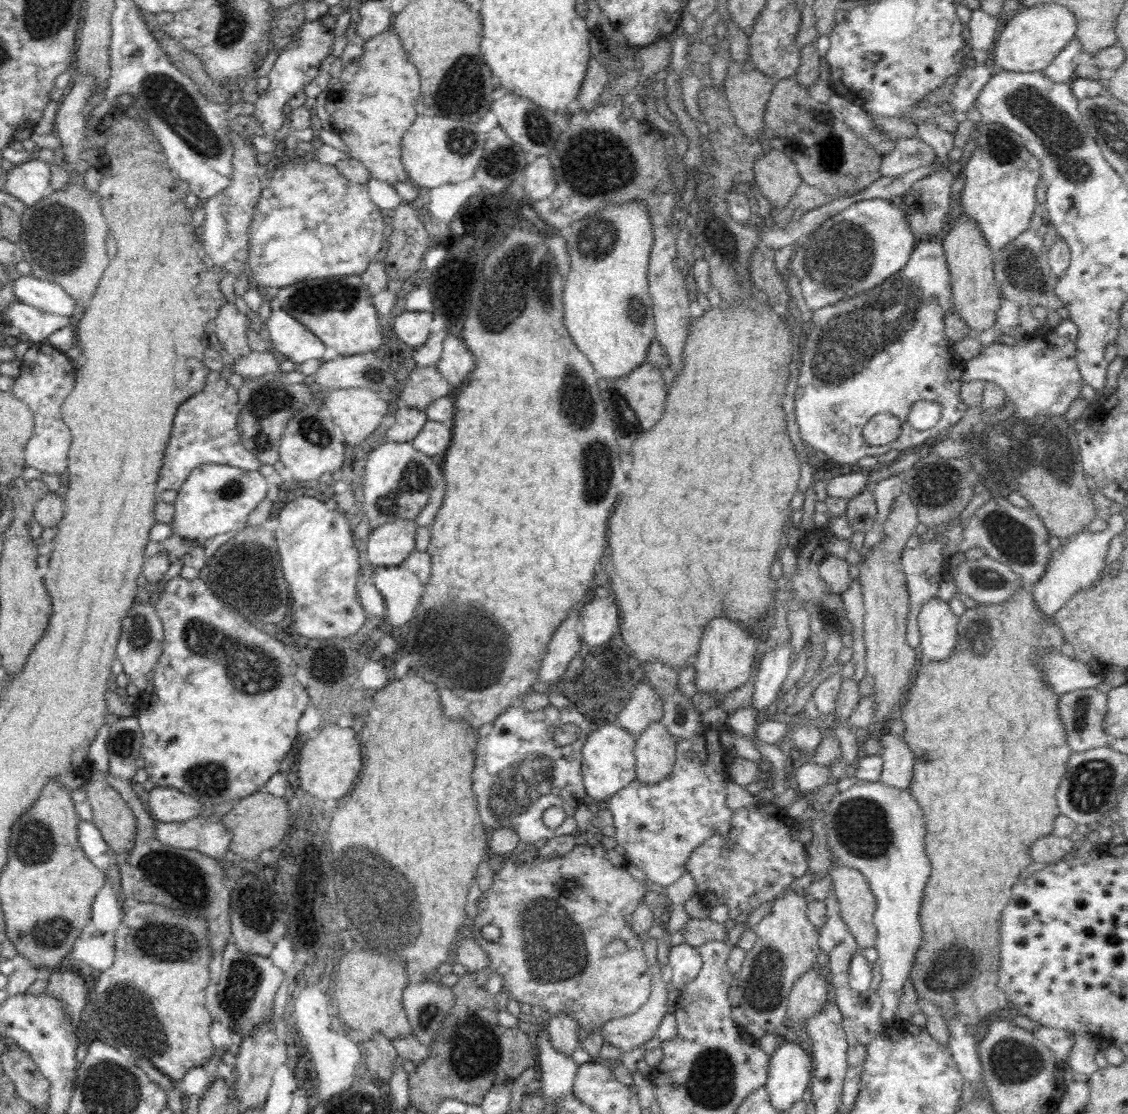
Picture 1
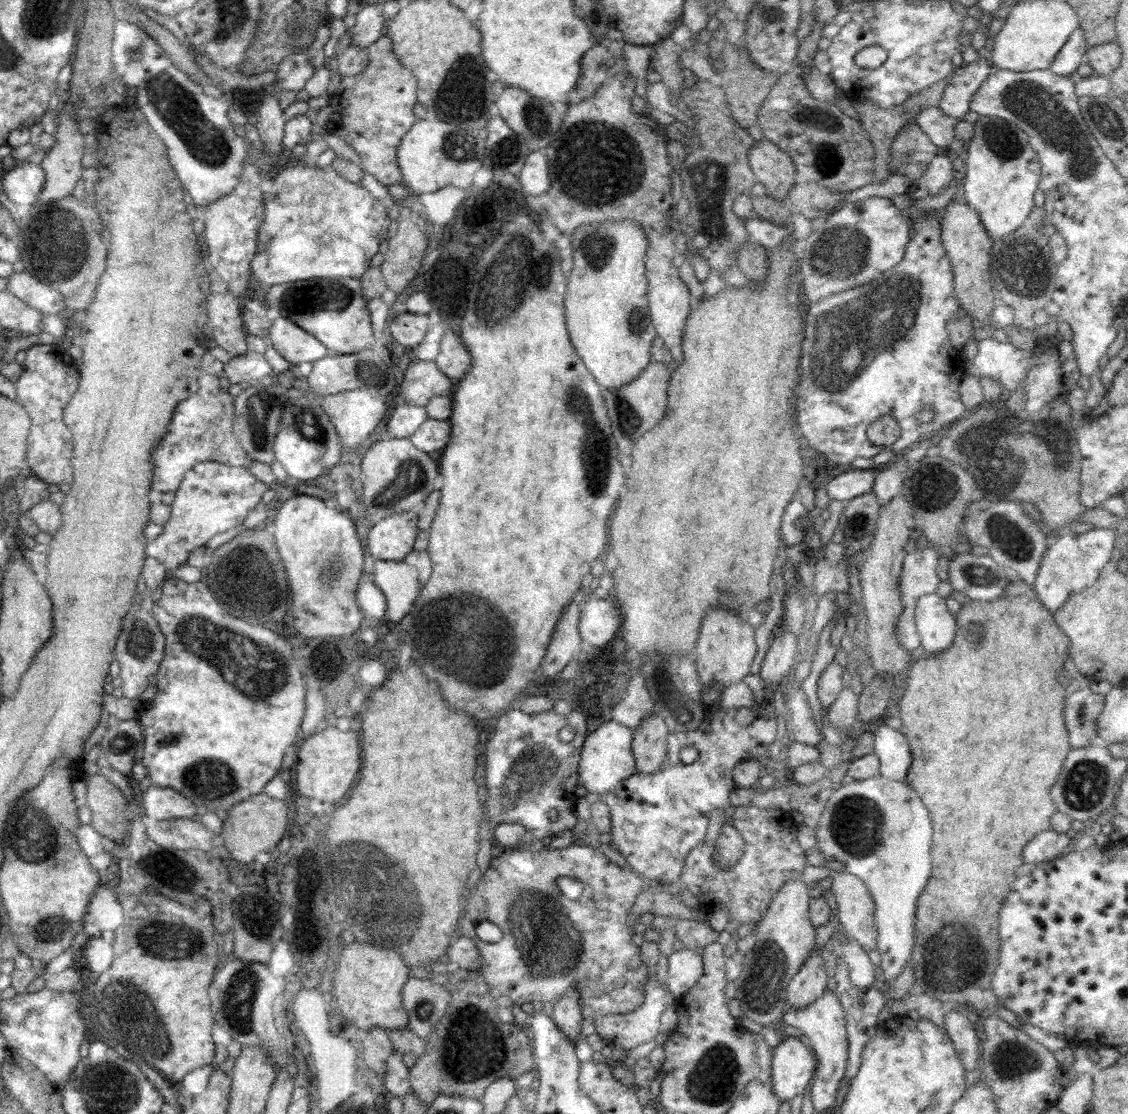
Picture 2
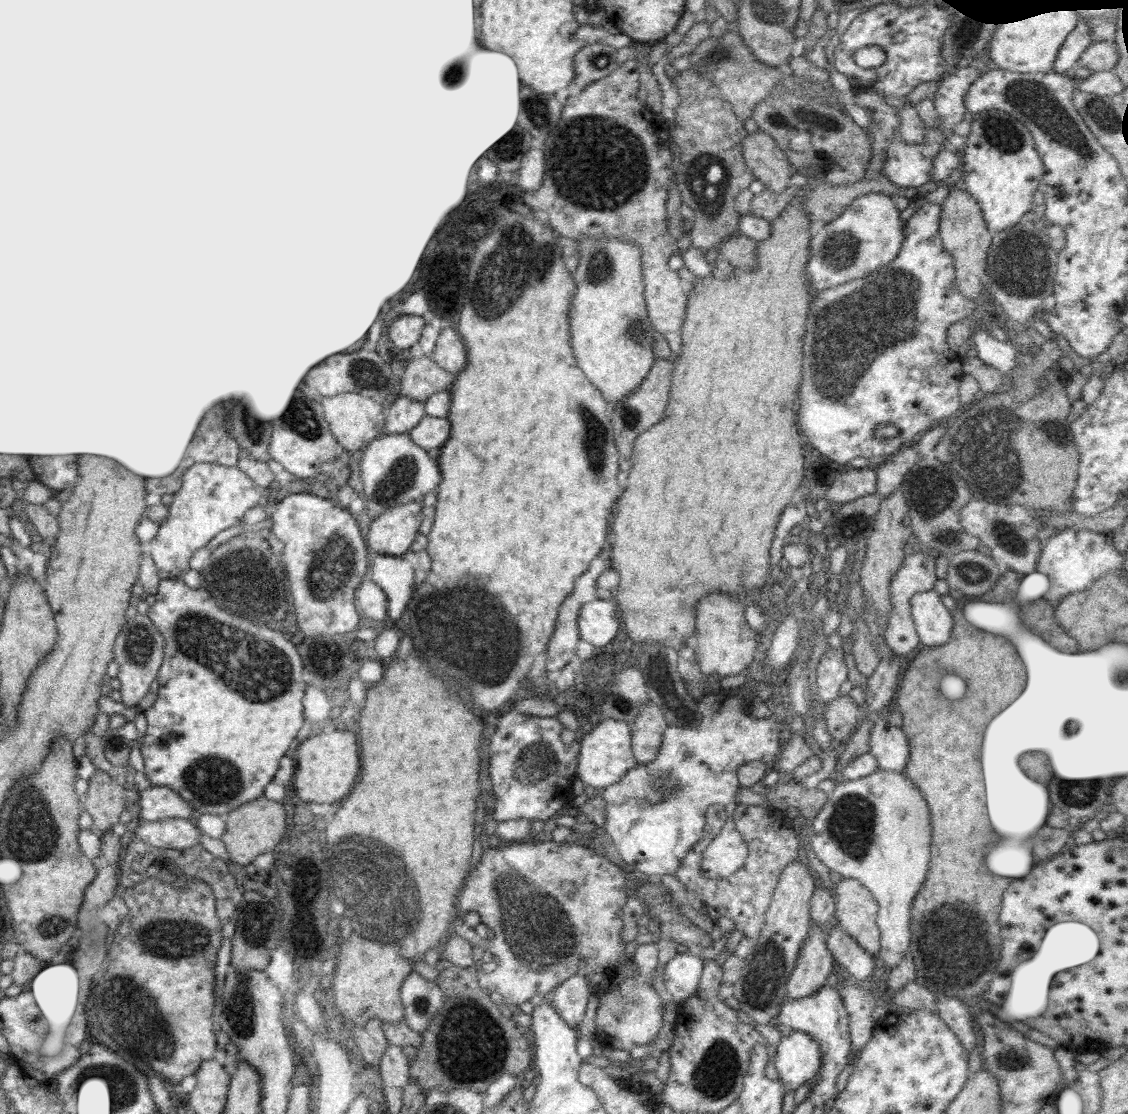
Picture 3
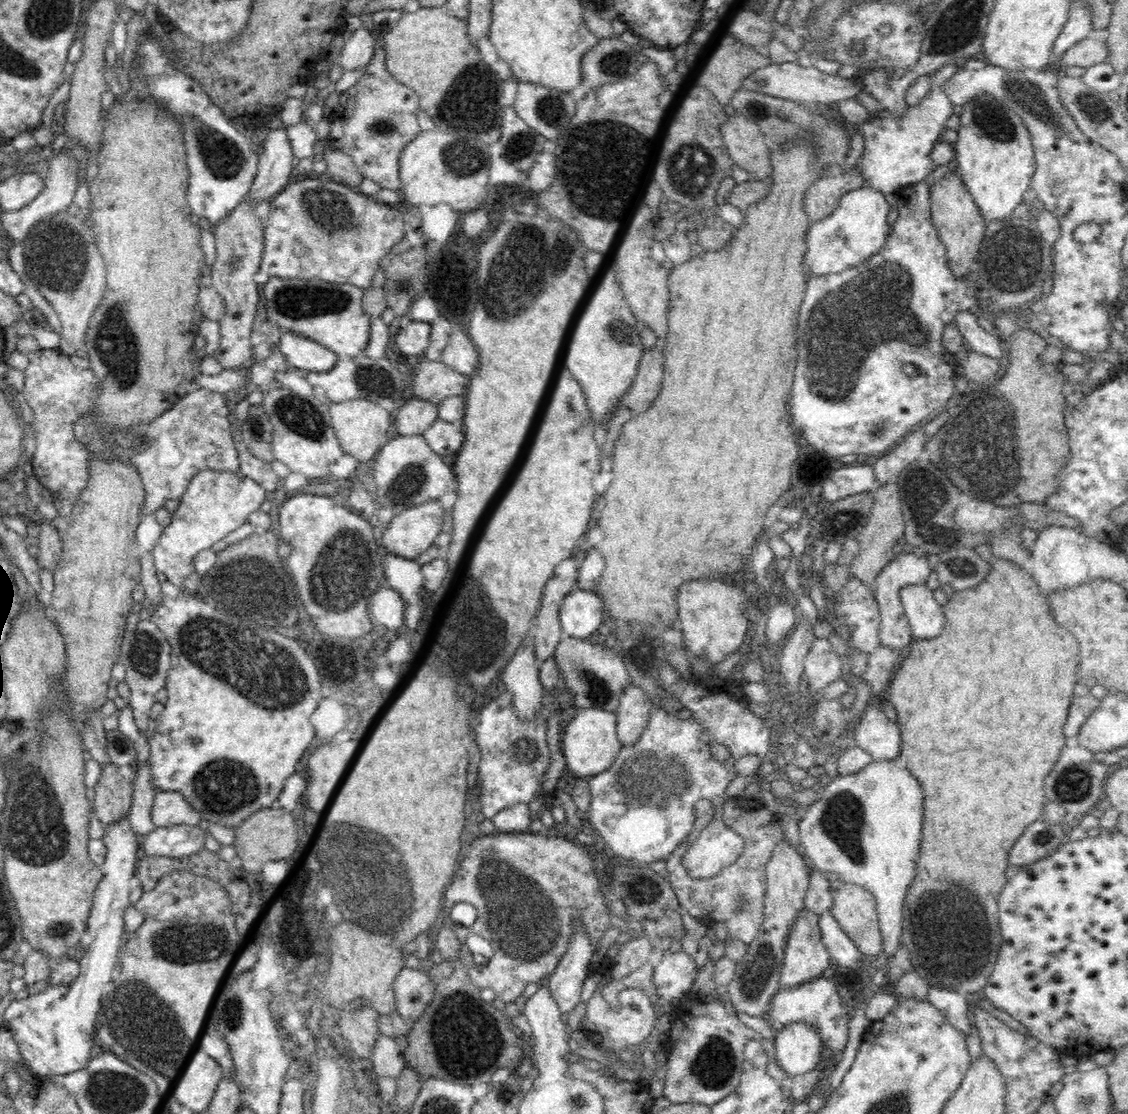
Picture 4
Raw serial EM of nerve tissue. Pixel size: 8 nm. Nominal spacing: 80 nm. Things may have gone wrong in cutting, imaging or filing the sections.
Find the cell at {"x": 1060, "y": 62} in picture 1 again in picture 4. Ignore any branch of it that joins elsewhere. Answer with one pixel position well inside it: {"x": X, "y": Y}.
{"x": 1079, "y": 27}

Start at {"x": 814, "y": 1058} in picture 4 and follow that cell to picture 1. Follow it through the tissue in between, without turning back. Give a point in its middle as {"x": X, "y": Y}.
{"x": 790, "y": 1071}

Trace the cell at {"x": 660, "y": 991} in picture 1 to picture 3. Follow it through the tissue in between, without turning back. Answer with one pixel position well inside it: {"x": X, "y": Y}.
{"x": 628, "y": 1016}

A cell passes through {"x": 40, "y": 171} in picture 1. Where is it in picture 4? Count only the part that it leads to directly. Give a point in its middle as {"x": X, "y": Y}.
{"x": 19, "y": 191}

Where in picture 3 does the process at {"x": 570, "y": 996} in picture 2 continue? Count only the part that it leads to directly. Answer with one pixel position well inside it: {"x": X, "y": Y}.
{"x": 571, "y": 999}

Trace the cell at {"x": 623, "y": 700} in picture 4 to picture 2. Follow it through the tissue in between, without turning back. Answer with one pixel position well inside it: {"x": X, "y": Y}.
{"x": 650, "y": 741}

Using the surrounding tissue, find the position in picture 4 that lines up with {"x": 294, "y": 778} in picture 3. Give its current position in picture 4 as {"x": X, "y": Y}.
{"x": 307, "y": 785}

